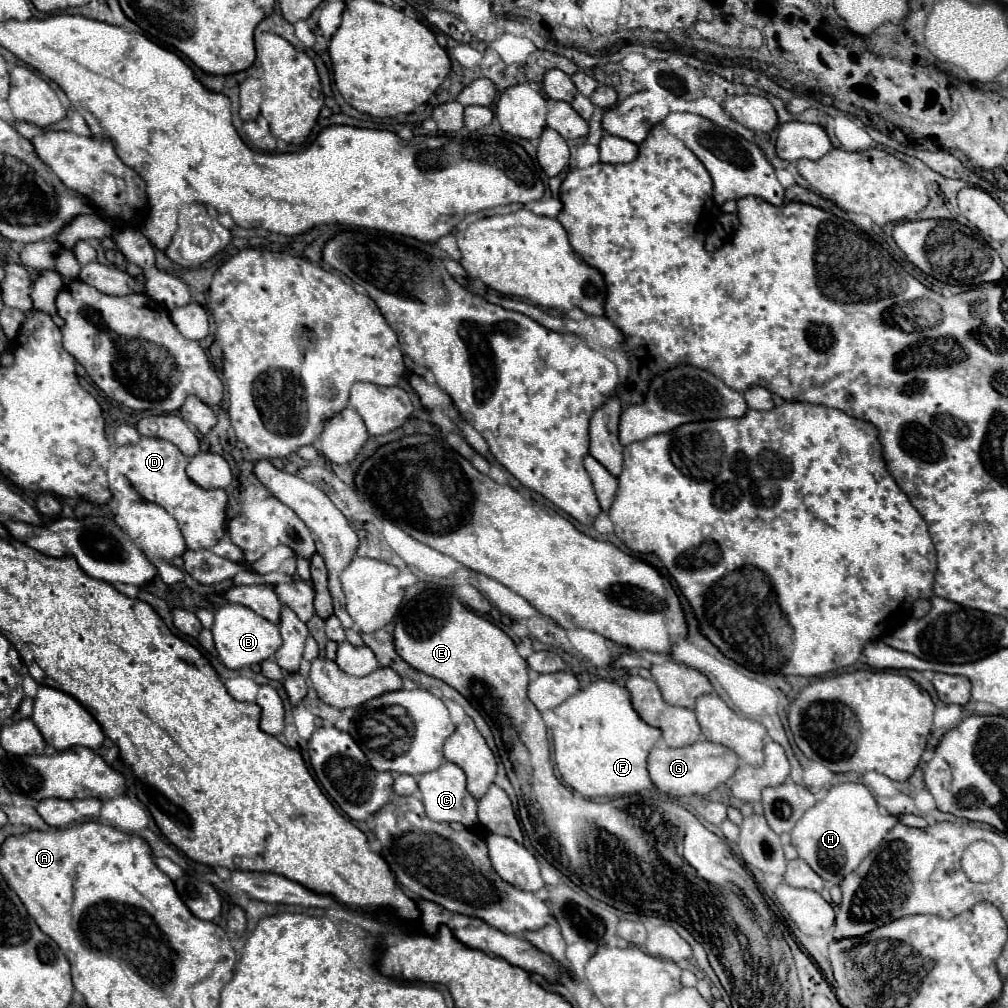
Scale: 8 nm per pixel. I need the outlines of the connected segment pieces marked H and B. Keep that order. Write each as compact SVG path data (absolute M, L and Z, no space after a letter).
M837 784L833 788L827 790L827 796L823 800L819 800L815 806L811 806L801 820L797 822L797 826L791 830L791 838L793 838L793 846L797 848L799 856L817 872L821 874L821 878L825 878L825 882L829 884L841 884L841 880L849 874L855 872L857 866L861 864L861 860L881 844L881 840L885 838L885 834L899 822L897 816L891 814L881 814L879 806L873 798L873 794L867 790L867 786L863 784Z
M241 604L219 606L215 610L215 622L213 622L211 632L213 632L215 648L219 652L221 662L231 670L239 670L239 668L269 660L275 656L277 648L281 646L281 634L279 634L277 624L261 618L251 608L241 606Z

